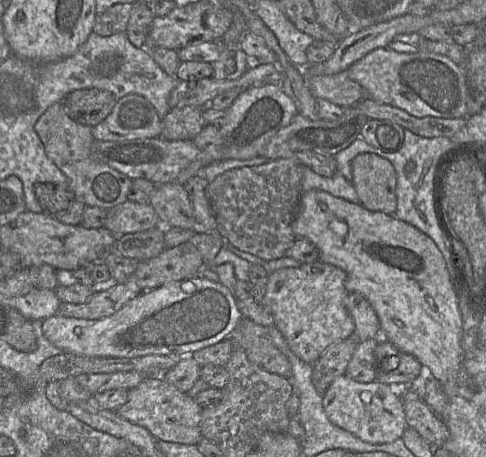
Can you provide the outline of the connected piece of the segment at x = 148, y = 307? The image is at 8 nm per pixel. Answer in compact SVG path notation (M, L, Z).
M192 277L143 291L116 313L102 319L51 316L43 320L42 331L47 340L65 353L80 356L185 357L230 337L242 318L237 301L226 286Z

